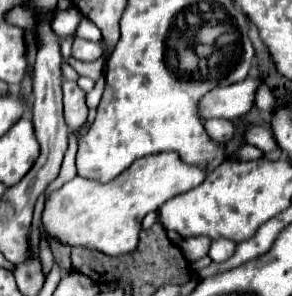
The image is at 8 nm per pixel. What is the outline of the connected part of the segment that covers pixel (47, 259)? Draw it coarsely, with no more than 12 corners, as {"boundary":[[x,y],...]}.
{"boundary":[[40,236],[43,272],[47,276],[54,264],[48,237]]}

